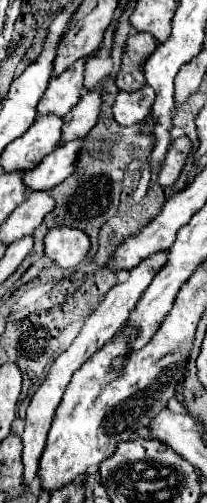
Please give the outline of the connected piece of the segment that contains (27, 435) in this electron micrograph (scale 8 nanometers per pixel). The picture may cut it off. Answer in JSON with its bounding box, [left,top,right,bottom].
[21,252,167,484]

